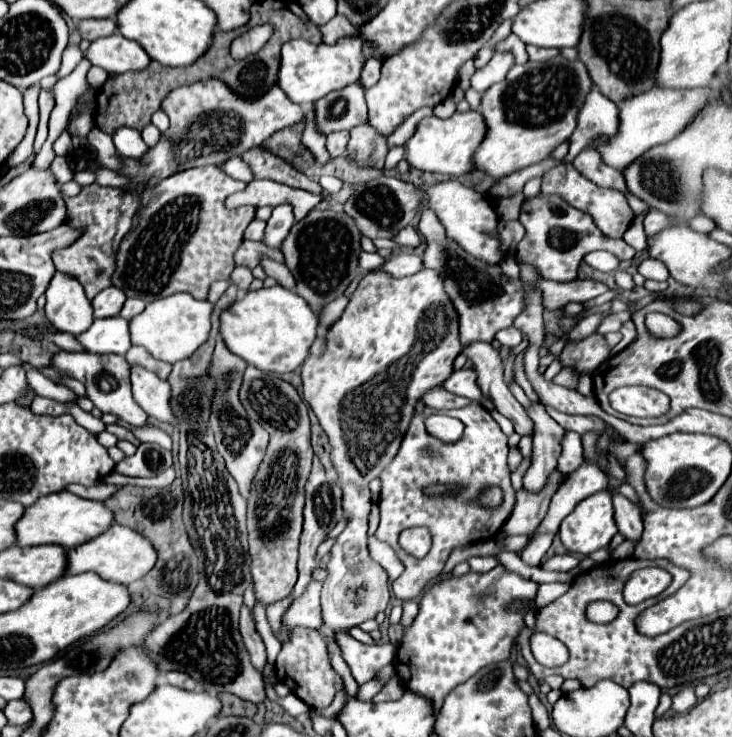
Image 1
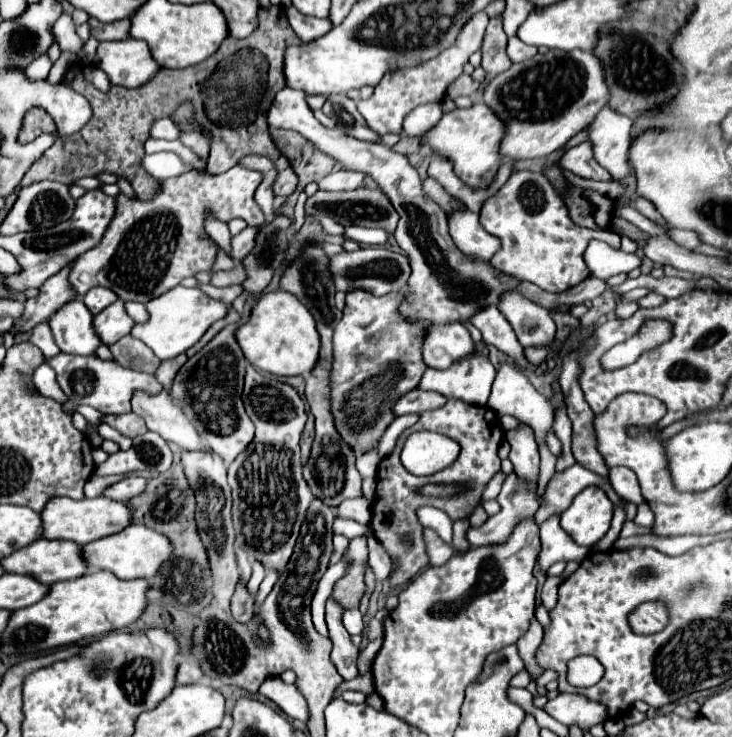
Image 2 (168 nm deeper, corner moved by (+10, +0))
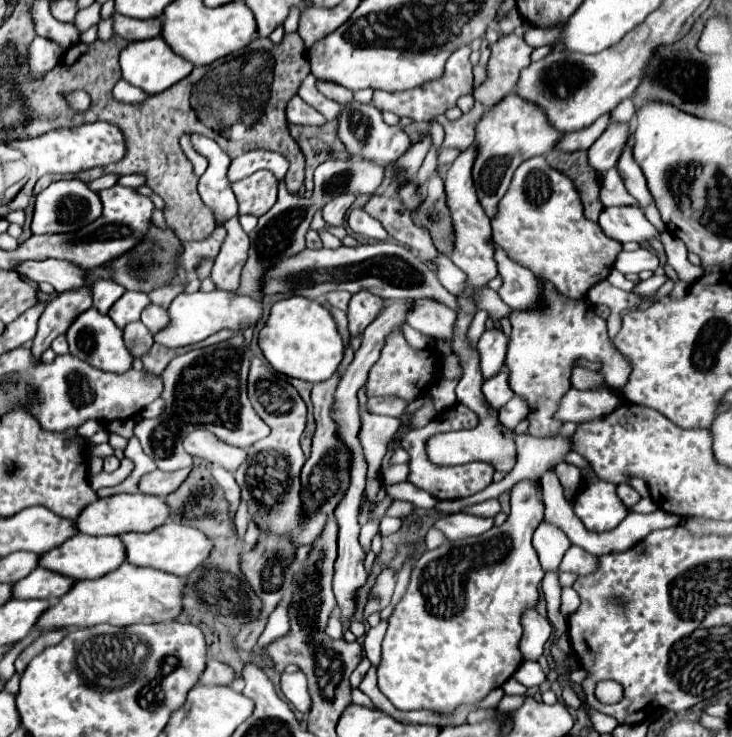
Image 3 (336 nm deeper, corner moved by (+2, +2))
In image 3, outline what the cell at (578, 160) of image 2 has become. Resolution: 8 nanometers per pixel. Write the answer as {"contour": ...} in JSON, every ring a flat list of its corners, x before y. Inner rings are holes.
{"contour":[[609,123,607,129,603,131,603,135,587,151,589,165,595,171,599,171,601,175,605,171,609,171,611,167,615,167,623,147,629,141,629,135,631,135,631,129,627,123,625,125,623,123]]}

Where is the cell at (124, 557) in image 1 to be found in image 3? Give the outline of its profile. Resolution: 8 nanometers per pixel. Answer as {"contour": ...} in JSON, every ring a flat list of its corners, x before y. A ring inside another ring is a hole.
{"contour":[[167,521,165,525,159,525,157,529,149,531,149,533,125,533,121,535,121,541,125,541,125,561,137,567,153,567,153,569,161,569,165,573,173,573,173,575,189,575,197,565,201,565,209,551,211,551,211,541,197,529,193,527,185,527,185,525,177,525]]}

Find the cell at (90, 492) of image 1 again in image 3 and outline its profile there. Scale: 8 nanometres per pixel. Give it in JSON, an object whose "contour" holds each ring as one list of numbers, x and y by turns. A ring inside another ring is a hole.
{"contour":[[191,467,171,471,171,473,165,473,165,471,157,469,157,471,147,473,147,475,141,477,139,491,149,493,149,495,157,495,157,497,167,497,171,491,175,491,185,481,189,471,191,471]]}

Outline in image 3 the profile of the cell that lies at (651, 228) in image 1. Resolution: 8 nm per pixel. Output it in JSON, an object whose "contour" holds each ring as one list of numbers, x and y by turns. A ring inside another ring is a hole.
{"contour":[[609,169,603,175,603,183,601,183,601,203,605,207,615,207,615,205,625,205,625,207,639,207,633,197,629,195,629,191,625,189,623,181,619,181,619,173,615,169]]}

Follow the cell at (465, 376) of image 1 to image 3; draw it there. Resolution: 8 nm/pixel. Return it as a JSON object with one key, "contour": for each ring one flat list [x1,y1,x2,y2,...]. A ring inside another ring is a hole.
{"contour":[[497,327,487,329,479,339,477,351,479,351,479,365,481,365,483,379,495,377,501,371,507,353,507,339,503,331]]}

